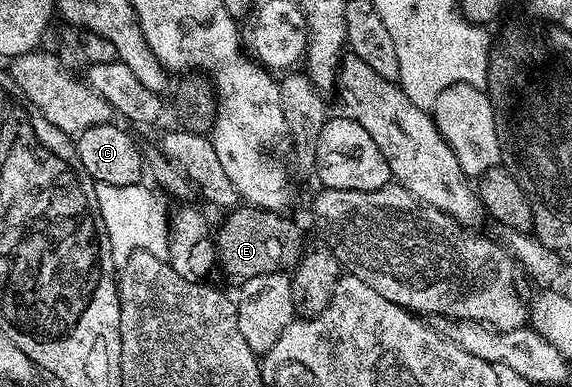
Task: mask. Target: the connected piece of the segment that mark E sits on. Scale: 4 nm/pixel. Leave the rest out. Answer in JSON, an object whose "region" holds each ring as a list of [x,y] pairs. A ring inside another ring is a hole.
{"region":[[[244,204],[234,208],[216,232],[216,256],[225,272],[243,282],[262,273],[288,272],[295,269],[306,250],[299,226],[275,209]]]}

